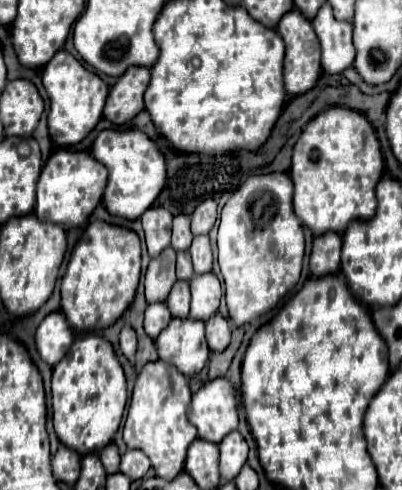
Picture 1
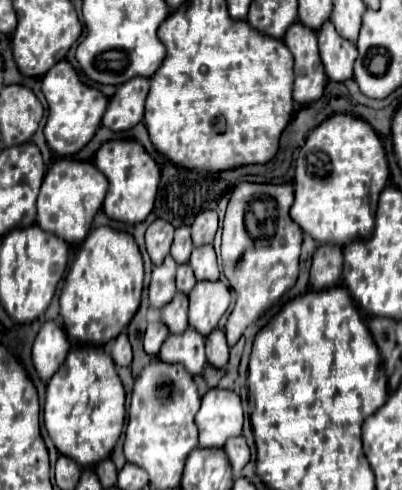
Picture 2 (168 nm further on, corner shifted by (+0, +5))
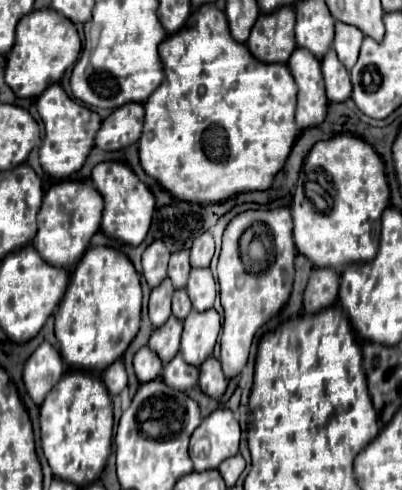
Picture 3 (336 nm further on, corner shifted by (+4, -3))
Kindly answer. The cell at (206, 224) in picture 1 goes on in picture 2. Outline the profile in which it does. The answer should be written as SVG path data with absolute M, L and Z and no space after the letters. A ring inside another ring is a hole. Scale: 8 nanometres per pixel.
M204 210L196 216L194 224L192 224L192 240L194 246L198 244L210 244L214 240L218 228L218 214L214 210Z

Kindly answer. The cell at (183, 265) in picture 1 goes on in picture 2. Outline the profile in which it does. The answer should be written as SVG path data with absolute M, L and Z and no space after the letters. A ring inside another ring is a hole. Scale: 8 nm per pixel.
M180 264L178 266L178 272L176 272L176 286L180 292L188 294L196 284L196 278L194 278L194 272L190 268L190 264Z

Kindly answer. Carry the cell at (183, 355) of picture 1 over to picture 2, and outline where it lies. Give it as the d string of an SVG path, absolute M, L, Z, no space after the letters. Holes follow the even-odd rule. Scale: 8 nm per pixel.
M186 328L182 334L168 334L160 348L160 360L182 364L192 376L200 374L206 366L204 336L194 328Z

